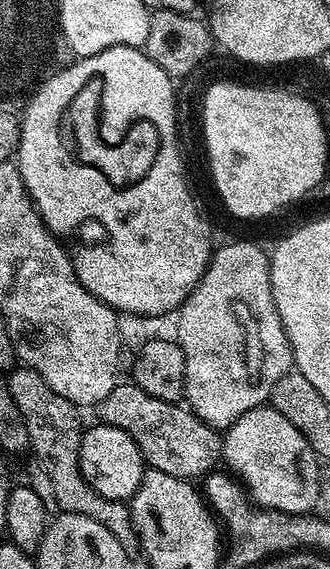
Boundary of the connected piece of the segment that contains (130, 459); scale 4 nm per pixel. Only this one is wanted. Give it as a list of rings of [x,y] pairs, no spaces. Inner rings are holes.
[[[101,422],[95,425],[95,428],[87,427],[80,436],[78,465],[82,476],[88,482],[88,486],[96,490],[96,494],[109,500],[129,502],[133,500],[136,490],[142,485],[142,476],[148,465],[142,459],[140,447],[133,441],[132,434]]]

